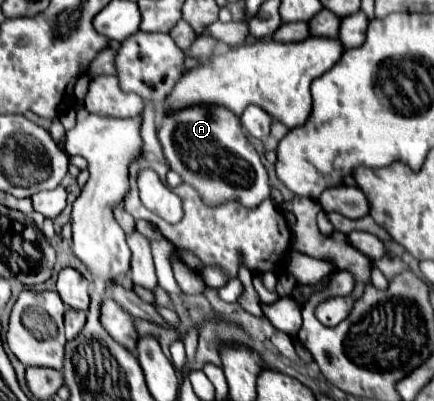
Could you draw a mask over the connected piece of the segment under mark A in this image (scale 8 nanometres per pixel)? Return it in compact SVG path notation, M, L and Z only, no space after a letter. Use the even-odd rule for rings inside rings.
M196 104L170 112L162 118L158 140L170 168L178 172L186 184L198 188L208 204L238 200L246 206L258 206L262 200L270 198L266 168L248 142L240 118L232 110L218 104Z

